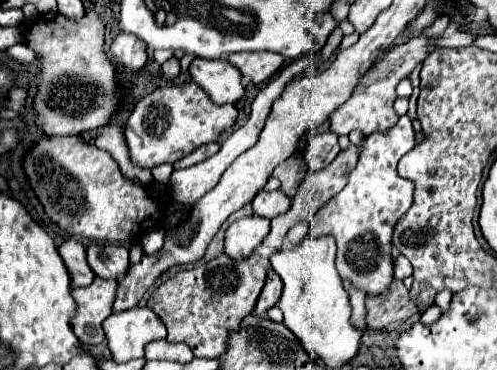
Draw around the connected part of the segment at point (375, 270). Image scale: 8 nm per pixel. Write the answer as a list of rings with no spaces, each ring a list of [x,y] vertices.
[[[407,115],[387,131],[369,135],[365,139],[357,167],[349,175],[349,183],[333,195],[311,219],[309,235],[319,237],[333,233],[337,239],[337,269],[355,289],[367,295],[381,295],[389,291],[393,283],[393,257],[391,257],[391,235],[397,219],[413,203],[413,181],[399,177],[397,163],[401,155],[417,147],[415,129]]]

